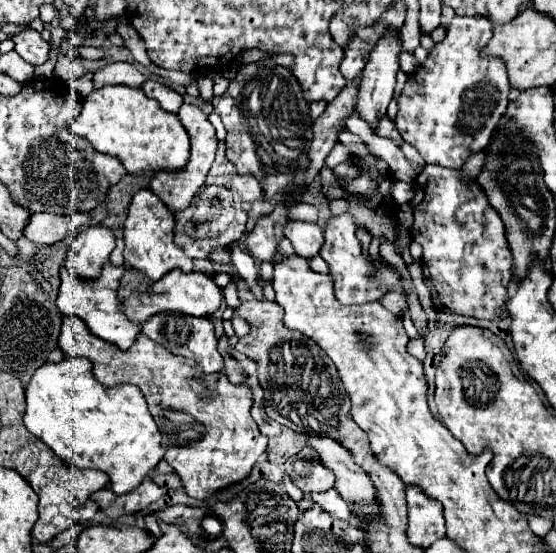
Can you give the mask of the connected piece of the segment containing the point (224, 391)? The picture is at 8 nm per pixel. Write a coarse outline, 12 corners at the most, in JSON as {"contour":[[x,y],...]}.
{"contour":[[63,317],[59,345],[143,391],[187,495],[267,449],[253,393],[143,333],[127,351]]}

